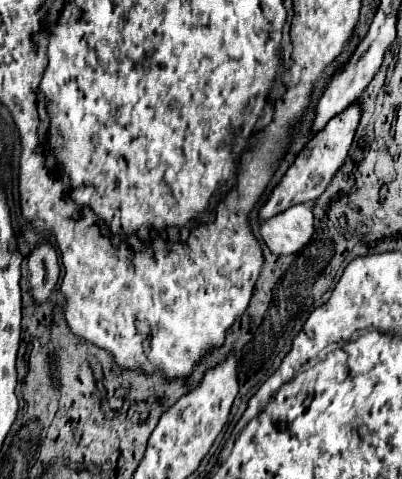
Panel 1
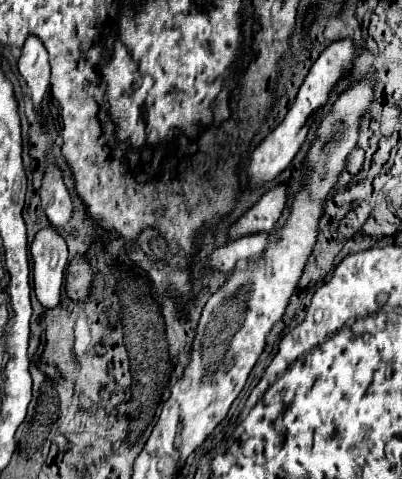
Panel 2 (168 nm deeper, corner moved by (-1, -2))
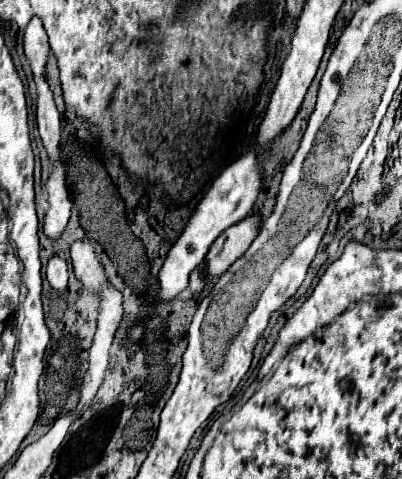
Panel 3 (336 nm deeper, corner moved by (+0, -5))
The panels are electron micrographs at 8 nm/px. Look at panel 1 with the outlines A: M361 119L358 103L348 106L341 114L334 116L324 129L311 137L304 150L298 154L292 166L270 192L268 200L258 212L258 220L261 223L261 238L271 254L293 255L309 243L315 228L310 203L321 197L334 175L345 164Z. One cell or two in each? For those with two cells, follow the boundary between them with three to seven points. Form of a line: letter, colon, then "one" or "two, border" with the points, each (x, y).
A: two, border (309, 205), (306, 202), (297, 203), (261, 223)

